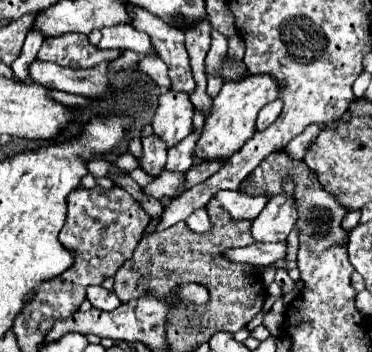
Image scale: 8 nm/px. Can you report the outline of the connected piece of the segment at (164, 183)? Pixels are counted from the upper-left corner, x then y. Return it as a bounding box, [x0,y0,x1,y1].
[144,170,186,196]

